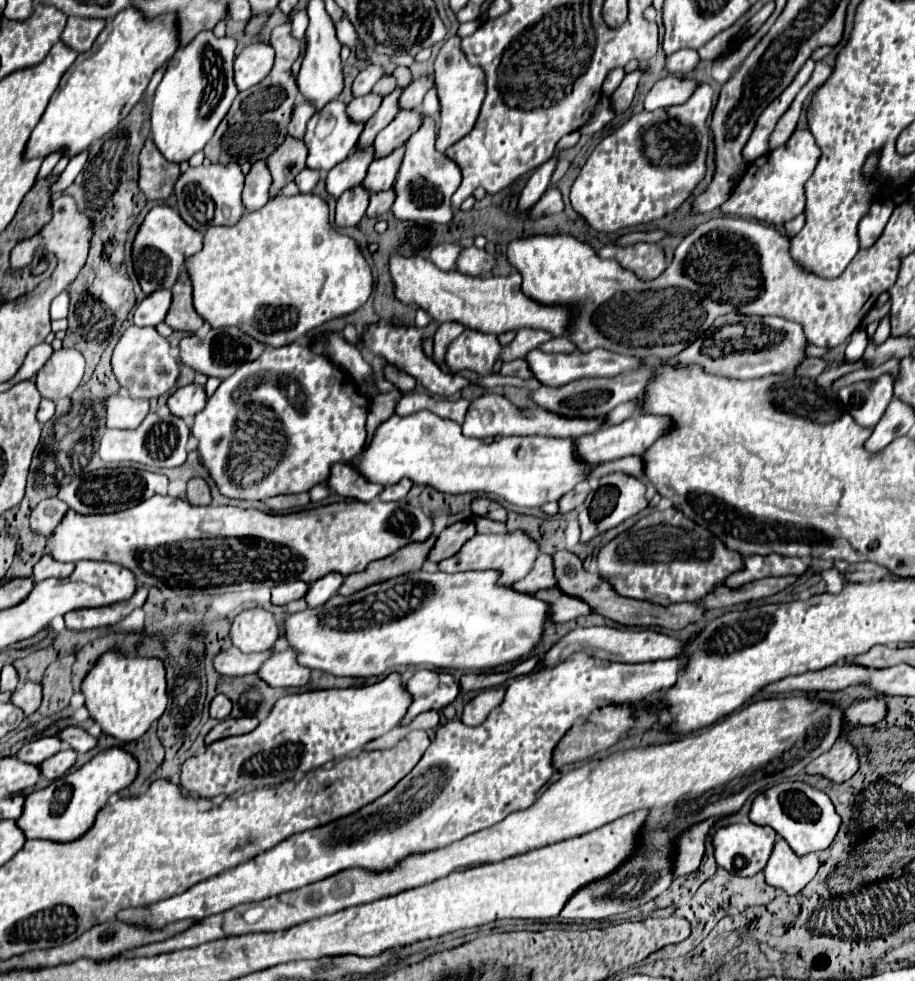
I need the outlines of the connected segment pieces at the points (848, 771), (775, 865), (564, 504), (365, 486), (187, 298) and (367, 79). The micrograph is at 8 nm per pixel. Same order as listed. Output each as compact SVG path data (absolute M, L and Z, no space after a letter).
M841 735L827 753L819 755L805 767L805 773L821 775L833 783L843 783L849 777L853 777L857 769L859 769L857 749L849 743L845 735Z
M781 839L781 841L775 843L775 849L773 849L773 853L771 853L771 859L769 859L769 863L767 863L767 867L765 867L763 873L765 873L765 881L767 881L769 885L773 885L775 889L783 889L787 895L797 895L797 893L815 877L817 869L819 869L819 859L817 859L815 853L809 853L809 855L799 857L799 855L795 855L793 849L789 849L789 845Z
M587 483L577 485L577 489L571 489L569 493L565 493L565 497L561 497L561 501L559 501L559 513L569 513L569 511L580 510L589 493Z
M337 463L331 469L331 477L327 481L329 489L341 497L349 497L355 501L369 503L381 493L381 485L371 483L367 477L363 477L353 463Z
M185 269L181 271L173 287L173 303L165 323L175 331L187 331L187 333L195 333L203 325L203 319L193 309L193 287Z
M371 63L367 69L363 69L363 71L357 75L357 79L355 79L355 83L353 83L353 95L355 95L355 97L367 95L367 93L373 89L373 85L375 85L383 75L385 75L383 65L373 65L373 63Z

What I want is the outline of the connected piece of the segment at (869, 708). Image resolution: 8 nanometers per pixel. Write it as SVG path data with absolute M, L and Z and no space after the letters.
M857 699L845 709L845 729L857 729L865 725L877 725L887 715L887 703L883 699Z

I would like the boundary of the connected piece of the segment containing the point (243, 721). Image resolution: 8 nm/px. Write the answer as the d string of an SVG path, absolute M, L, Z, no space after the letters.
M239 717L239 719L223 719L219 721L205 737L205 745L213 743L213 741L219 741L219 739L225 739L225 737L231 737L231 735L245 735L249 731L253 731L255 727L259 725L259 721L255 717Z

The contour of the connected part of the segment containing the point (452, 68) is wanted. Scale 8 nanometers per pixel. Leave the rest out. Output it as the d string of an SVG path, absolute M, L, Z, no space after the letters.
M449 37L435 61L435 87L441 101L441 125L439 125L439 137L437 137L437 151L445 151L453 143L457 143L461 137L465 137L479 115L481 103L485 99L485 75L481 67L469 65L461 51L461 39Z

